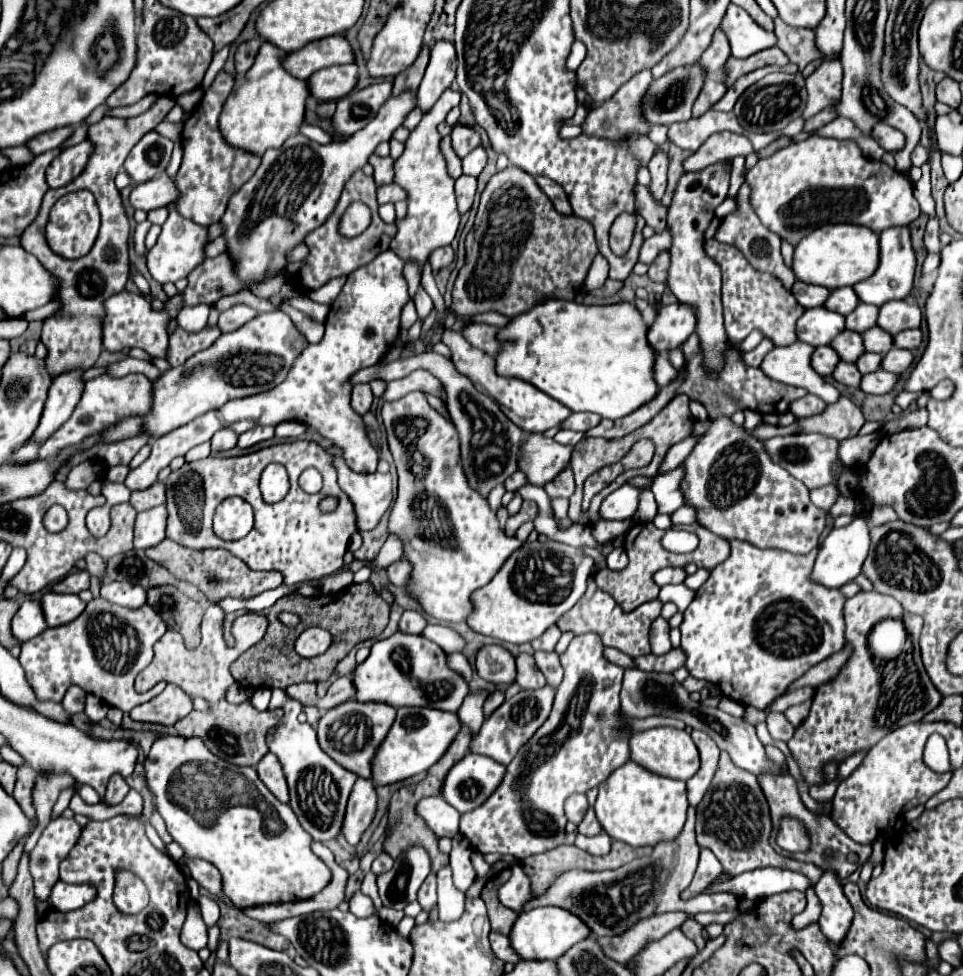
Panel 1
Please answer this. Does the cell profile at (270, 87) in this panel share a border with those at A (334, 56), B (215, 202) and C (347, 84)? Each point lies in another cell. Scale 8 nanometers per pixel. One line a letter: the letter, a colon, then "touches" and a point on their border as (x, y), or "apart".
A: touches (287, 71)
B: touches (221, 133)
C: touches (308, 87)

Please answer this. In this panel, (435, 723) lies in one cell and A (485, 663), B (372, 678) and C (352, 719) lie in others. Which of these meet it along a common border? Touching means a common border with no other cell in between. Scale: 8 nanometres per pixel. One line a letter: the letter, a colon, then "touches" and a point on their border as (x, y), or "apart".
A: apart
B: touches (427, 707)
C: touches (381, 743)

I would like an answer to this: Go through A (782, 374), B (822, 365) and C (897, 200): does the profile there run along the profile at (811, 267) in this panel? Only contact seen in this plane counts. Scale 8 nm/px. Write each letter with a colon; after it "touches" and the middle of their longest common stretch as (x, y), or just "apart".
A: apart
B: apart
C: touches (839, 223)

